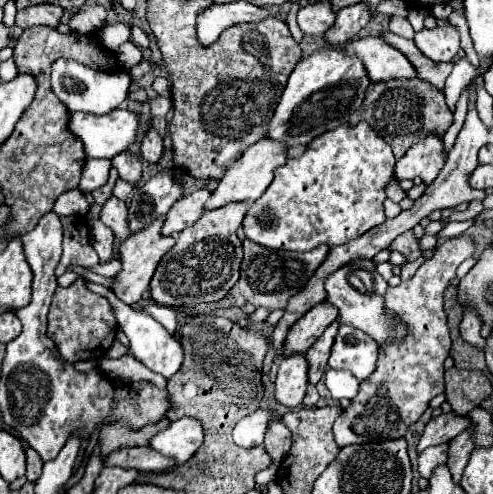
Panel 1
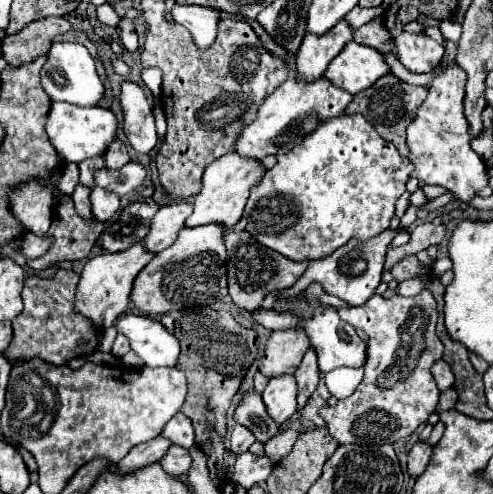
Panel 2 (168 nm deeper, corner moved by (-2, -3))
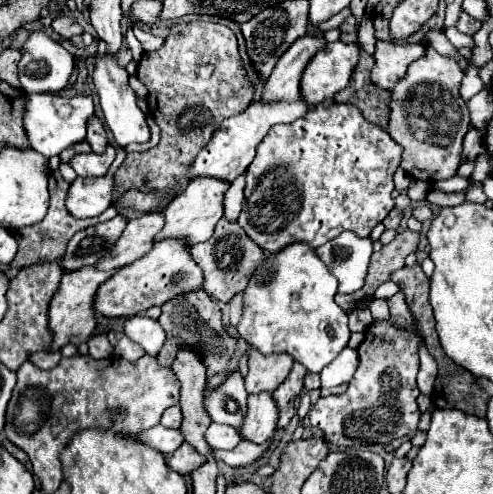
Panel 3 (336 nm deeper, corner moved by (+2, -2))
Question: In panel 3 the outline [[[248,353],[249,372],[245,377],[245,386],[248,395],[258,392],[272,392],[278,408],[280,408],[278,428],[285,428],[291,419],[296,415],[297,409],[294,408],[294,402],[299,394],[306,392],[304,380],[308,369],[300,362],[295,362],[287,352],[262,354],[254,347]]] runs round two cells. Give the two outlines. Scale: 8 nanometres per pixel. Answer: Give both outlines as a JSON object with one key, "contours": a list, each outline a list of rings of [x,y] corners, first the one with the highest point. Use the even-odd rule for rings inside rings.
{"contours":[[[[254,347],[248,353],[249,372],[245,377],[248,395],[274,392],[287,378],[294,365],[294,357],[287,352],[262,354]]],[[[294,362],[287,378],[274,390],[273,396],[280,408],[278,428],[285,428],[296,415],[297,409],[294,402],[299,394],[306,392],[304,380],[308,373],[306,366],[300,362]]]]}

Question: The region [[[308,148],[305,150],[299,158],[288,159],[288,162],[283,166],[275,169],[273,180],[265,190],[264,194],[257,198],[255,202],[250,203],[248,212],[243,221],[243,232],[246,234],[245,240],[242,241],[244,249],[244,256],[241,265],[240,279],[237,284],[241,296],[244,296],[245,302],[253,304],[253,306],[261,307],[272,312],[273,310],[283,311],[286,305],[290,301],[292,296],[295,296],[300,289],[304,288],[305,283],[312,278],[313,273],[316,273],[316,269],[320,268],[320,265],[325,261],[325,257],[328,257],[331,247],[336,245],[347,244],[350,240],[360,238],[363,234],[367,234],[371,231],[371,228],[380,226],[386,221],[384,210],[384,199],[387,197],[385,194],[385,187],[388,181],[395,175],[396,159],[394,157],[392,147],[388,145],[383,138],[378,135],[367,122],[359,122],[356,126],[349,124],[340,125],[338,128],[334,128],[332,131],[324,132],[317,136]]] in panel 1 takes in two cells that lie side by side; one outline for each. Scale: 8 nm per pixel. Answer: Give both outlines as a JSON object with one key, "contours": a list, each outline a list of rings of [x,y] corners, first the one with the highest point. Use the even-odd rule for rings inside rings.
{"contours":[[[[359,122],[356,126],[351,126],[349,124],[340,125],[332,131],[320,134],[320,136],[317,136],[310,142],[310,145],[307,146],[307,150],[305,150],[304,154],[299,158],[288,159],[286,164],[276,168],[275,172],[273,172],[274,176],[270,186],[268,186],[267,190],[265,190],[260,198],[257,198],[255,202],[250,203],[249,210],[246,212],[243,221],[243,232],[246,234],[246,239],[271,250],[309,252],[309,250],[320,247],[321,244],[327,244],[331,247],[347,244],[350,240],[360,238],[363,234],[367,234],[371,231],[371,228],[380,226],[380,224],[383,224],[386,221],[387,216],[385,216],[383,205],[384,199],[387,197],[385,194],[385,187],[388,184],[388,181],[395,175],[395,165],[397,161],[394,157],[392,147],[389,146],[380,135],[374,132],[367,122]]],[[[248,239],[242,241],[244,256],[241,265],[240,279],[237,284],[245,302],[272,312],[283,311],[292,296],[295,296],[305,283],[312,278],[316,269],[325,261],[330,252],[330,245],[321,244],[309,252],[271,250],[255,244]]]]}

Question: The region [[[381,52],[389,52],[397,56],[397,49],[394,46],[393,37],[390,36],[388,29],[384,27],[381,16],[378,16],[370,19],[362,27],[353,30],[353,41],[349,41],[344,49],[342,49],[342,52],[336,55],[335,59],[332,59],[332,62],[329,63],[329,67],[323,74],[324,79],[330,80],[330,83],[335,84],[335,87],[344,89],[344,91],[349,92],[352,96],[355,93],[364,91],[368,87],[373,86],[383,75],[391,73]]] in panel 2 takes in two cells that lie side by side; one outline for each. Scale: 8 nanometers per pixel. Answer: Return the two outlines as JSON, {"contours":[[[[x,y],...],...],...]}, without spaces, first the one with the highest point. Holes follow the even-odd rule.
{"contours":[[[[381,16],[370,19],[362,27],[353,30],[353,41],[359,45],[372,47],[379,52],[389,52],[397,56],[397,49],[394,46],[393,37],[390,36],[388,29],[384,27]]],[[[349,41],[342,52],[329,63],[323,76],[335,84],[335,87],[342,88],[353,96],[390,73],[391,70],[381,52]]]]}

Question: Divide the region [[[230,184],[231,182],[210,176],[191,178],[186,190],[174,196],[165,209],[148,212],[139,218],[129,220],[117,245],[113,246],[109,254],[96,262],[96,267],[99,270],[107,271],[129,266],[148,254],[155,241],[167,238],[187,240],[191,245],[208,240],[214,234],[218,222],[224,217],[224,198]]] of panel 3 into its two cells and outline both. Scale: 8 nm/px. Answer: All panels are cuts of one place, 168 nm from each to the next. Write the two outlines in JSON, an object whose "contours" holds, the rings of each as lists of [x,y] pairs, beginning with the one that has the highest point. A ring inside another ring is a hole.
{"contours":[[[[197,176],[191,178],[186,190],[174,196],[171,202],[163,209],[165,224],[158,232],[155,241],[167,238],[187,240],[188,244],[202,243],[214,234],[214,230],[224,217],[224,198],[231,182],[210,176]]],[[[162,210],[148,212],[139,218],[129,220],[117,245],[113,246],[109,254],[96,262],[96,267],[107,271],[129,266],[139,260],[152,250],[155,237],[164,224],[165,217]]]]}

